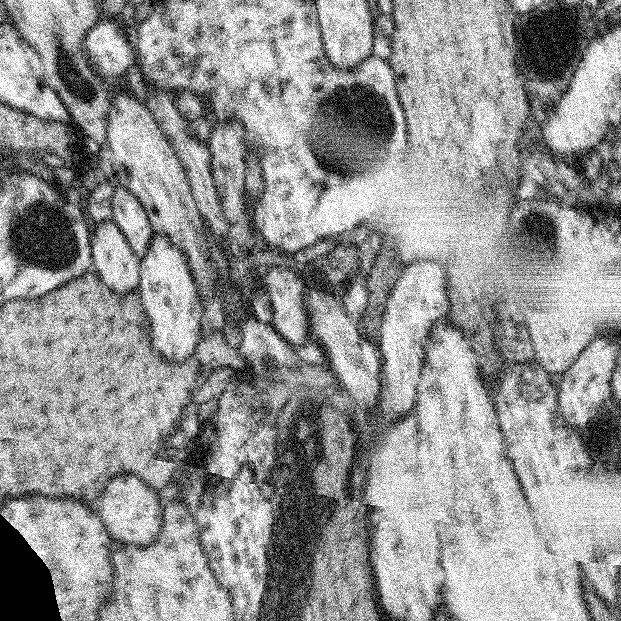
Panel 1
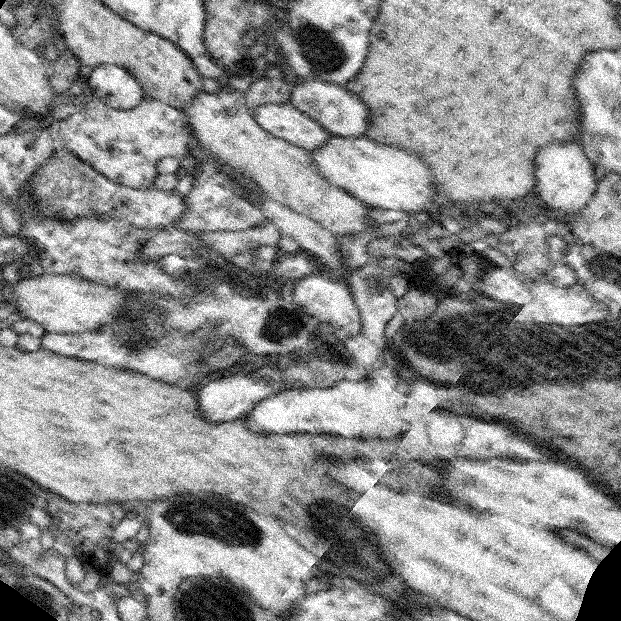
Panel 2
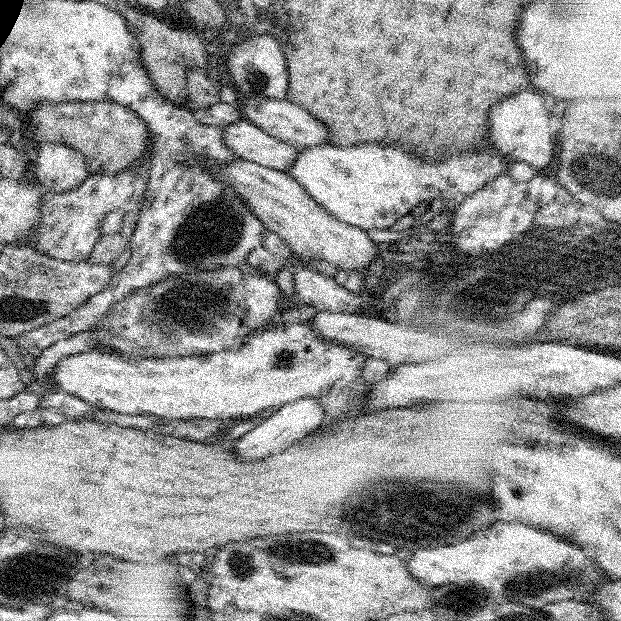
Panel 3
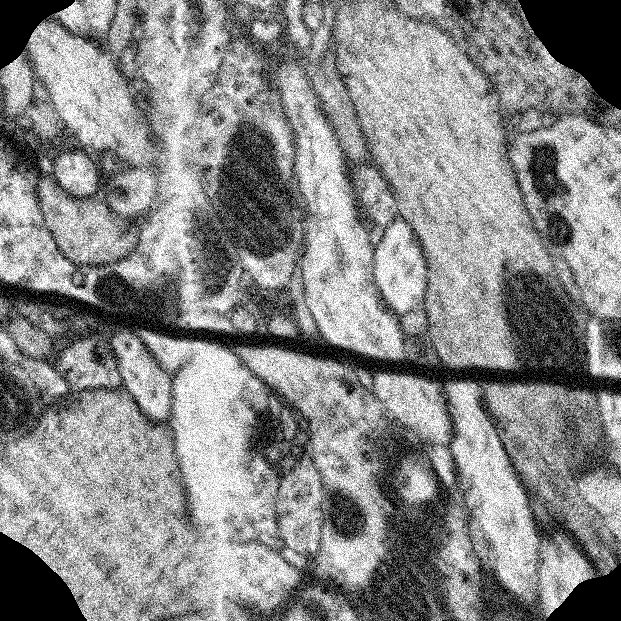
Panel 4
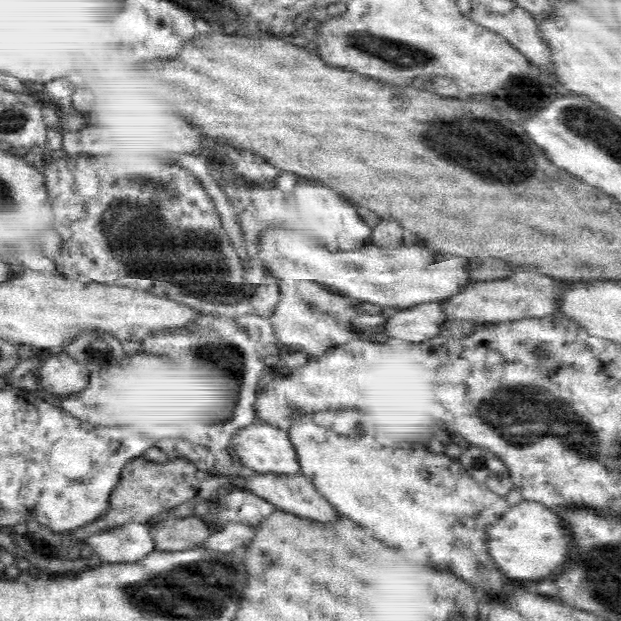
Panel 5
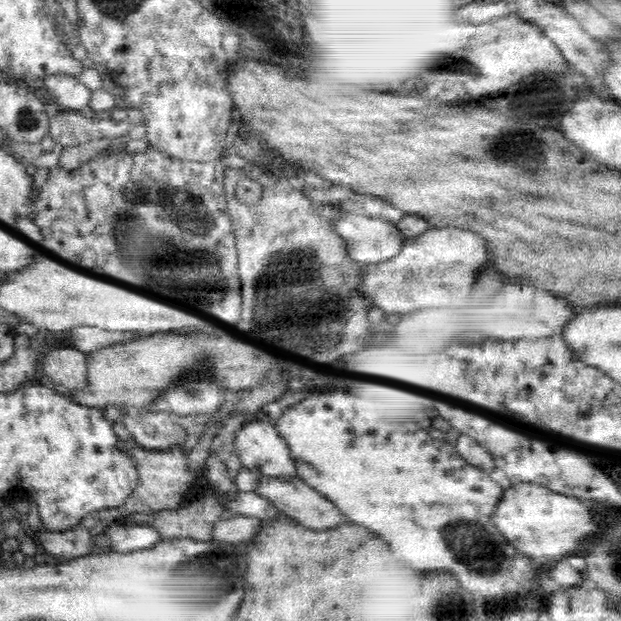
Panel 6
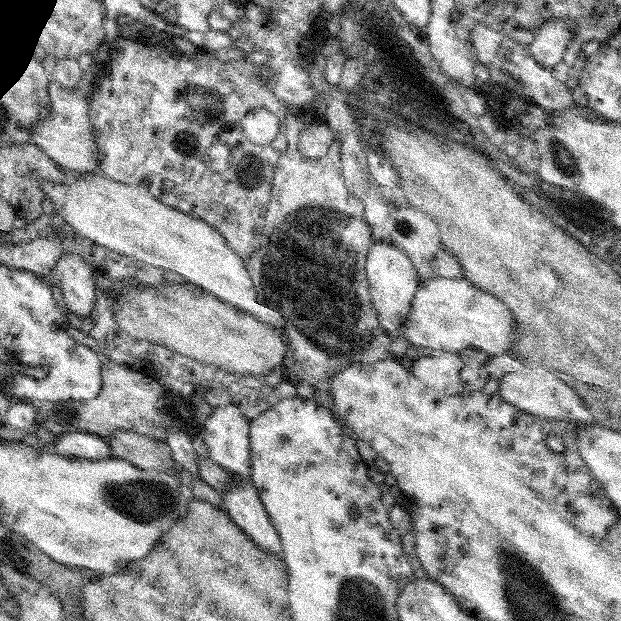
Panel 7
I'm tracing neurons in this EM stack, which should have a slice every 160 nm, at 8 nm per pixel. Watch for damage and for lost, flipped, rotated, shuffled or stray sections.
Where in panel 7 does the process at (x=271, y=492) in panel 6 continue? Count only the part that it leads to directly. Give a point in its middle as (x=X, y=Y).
(x=245, y=504)

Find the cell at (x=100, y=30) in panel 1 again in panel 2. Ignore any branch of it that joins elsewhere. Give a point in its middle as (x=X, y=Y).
(x=112, y=86)

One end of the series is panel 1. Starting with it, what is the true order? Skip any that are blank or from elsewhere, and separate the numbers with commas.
1, 2, 3, 4, 5, 6, 7

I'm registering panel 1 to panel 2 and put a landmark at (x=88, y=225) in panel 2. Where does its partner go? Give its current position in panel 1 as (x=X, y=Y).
(x=269, y=47)

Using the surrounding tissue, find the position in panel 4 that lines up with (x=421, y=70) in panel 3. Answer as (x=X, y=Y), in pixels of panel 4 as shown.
(x=137, y=516)

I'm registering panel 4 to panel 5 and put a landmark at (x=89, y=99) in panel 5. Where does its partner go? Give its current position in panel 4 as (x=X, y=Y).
(x=327, y=15)

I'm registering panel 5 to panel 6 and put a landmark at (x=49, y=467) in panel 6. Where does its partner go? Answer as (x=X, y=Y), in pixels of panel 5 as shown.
(x=55, y=477)

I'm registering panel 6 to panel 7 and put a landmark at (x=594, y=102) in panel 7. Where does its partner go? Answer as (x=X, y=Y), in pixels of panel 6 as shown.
(x=483, y=1)

